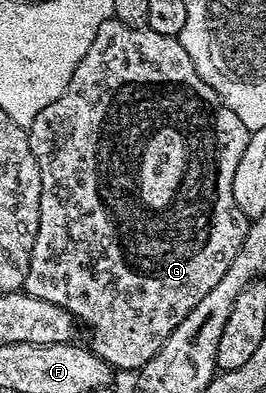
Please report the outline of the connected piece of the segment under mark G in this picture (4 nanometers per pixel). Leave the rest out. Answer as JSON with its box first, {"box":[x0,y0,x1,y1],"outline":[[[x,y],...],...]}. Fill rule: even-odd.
{"box":[22,18,249,373],"outline":[[[114,18],[106,20],[97,30],[89,50],[85,50],[85,58],[77,62],[73,78],[69,78],[69,86],[65,86],[65,94],[37,114],[27,133],[31,153],[41,170],[41,218],[22,291],[33,298],[41,298],[41,302],[61,306],[76,321],[83,323],[84,320],[96,332],[94,352],[112,369],[124,368],[134,373],[143,368],[145,362],[161,350],[165,338],[181,326],[189,310],[193,310],[193,306],[197,306],[197,302],[205,298],[221,278],[225,278],[225,270],[229,270],[233,258],[237,258],[237,250],[241,250],[247,228],[244,217],[240,216],[233,202],[233,174],[237,162],[241,162],[241,154],[245,154],[248,135],[249,129],[241,122],[239,113],[223,104],[223,99],[203,81],[201,74],[197,74],[193,58],[185,54],[185,46],[181,46],[178,38],[157,34],[149,27],[130,28]],[[118,280],[123,283],[123,292],[127,296],[107,296],[107,287]]]}

